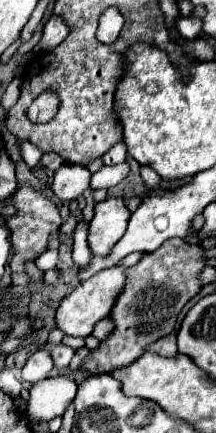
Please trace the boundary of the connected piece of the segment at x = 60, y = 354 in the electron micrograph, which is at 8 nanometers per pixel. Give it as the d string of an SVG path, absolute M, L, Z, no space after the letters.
M45 342L45 344L41 344L39 348L49 352L49 356L53 358L53 362L55 362L57 368L61 368L61 370L69 368L69 362L71 362L71 356L73 356L73 350L71 350L69 346L65 346L65 344L51 344L51 342Z

